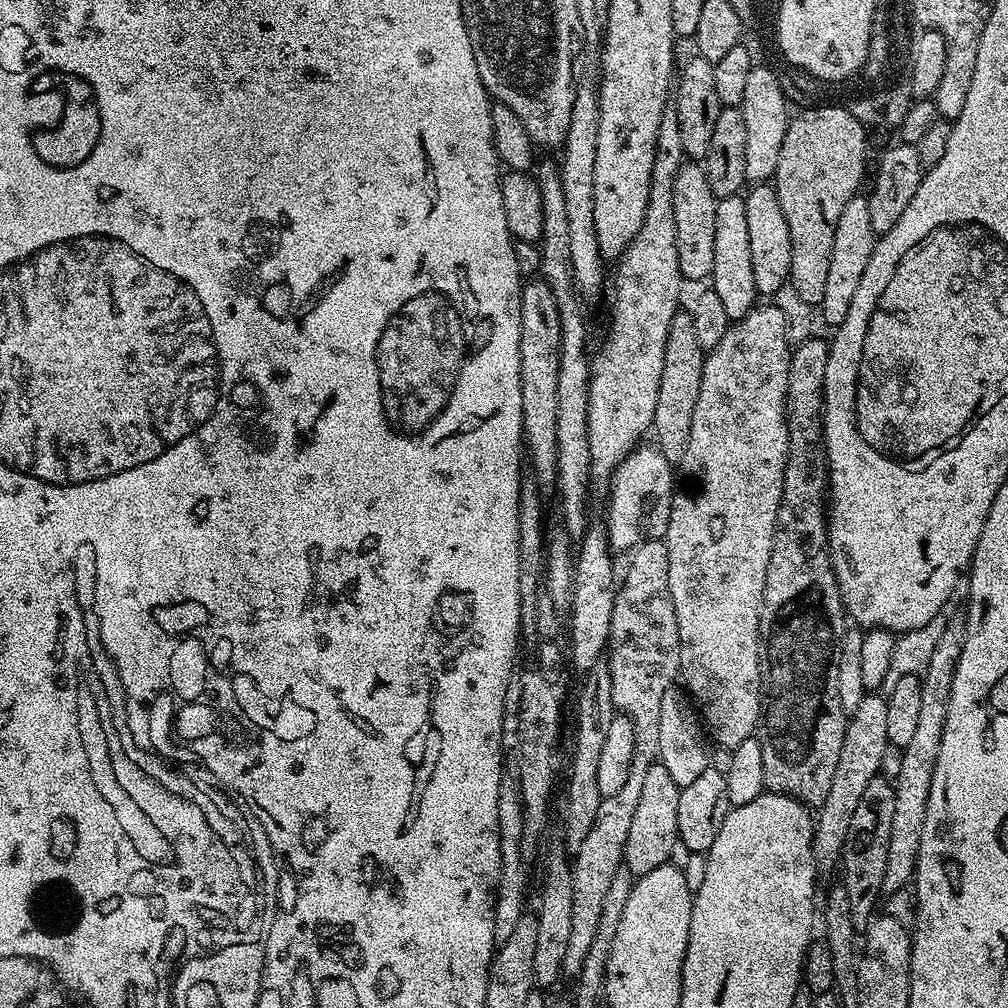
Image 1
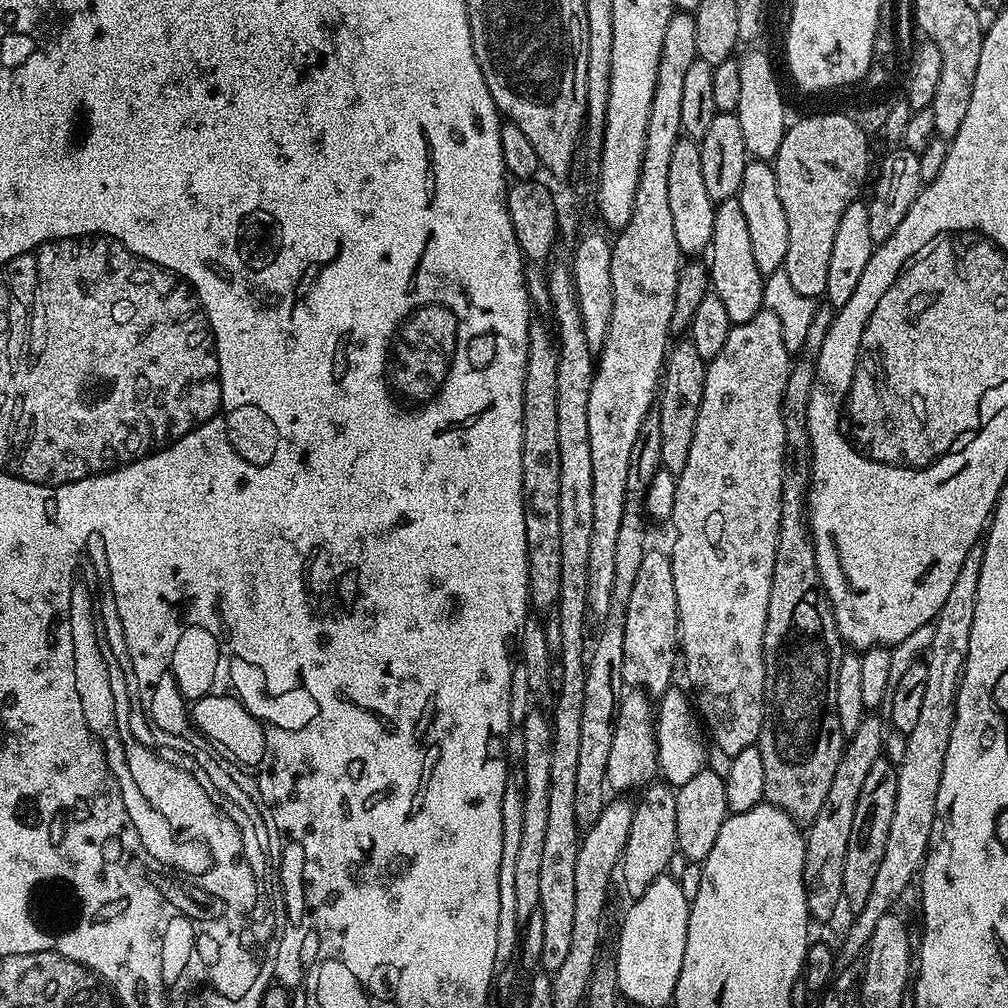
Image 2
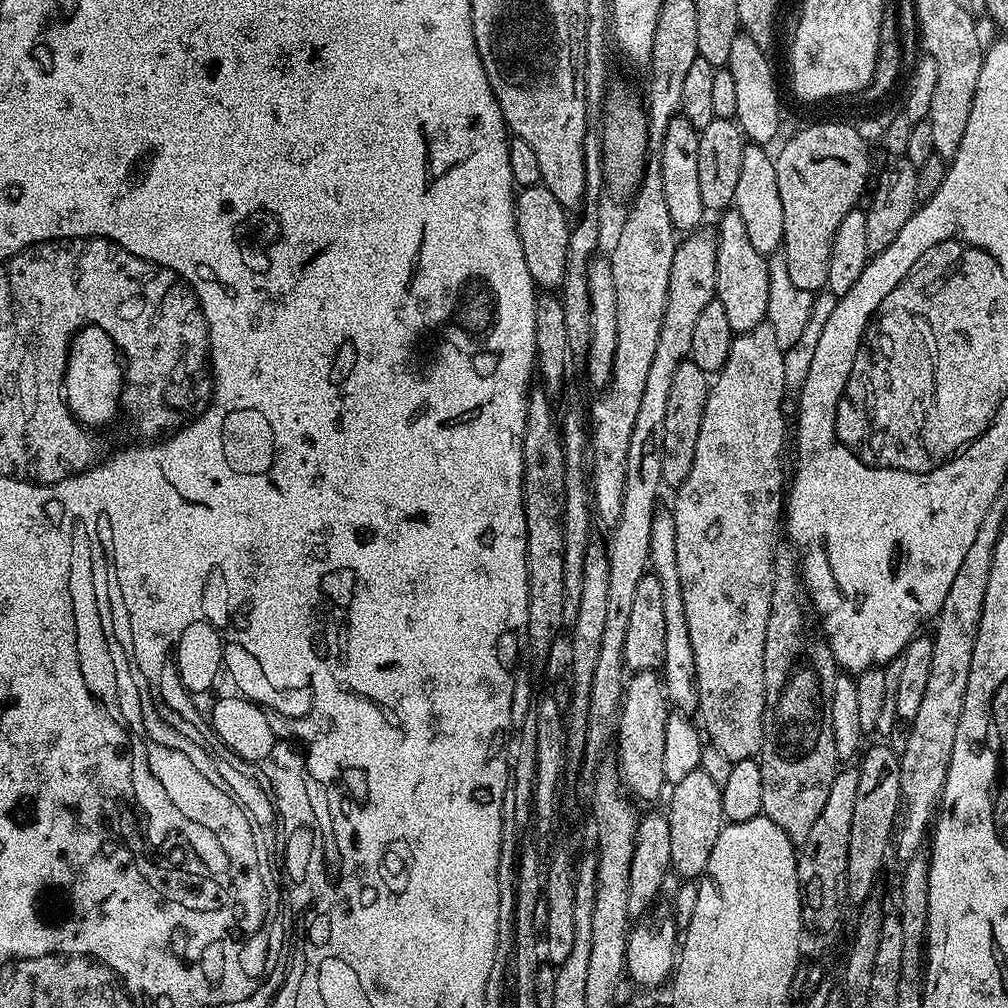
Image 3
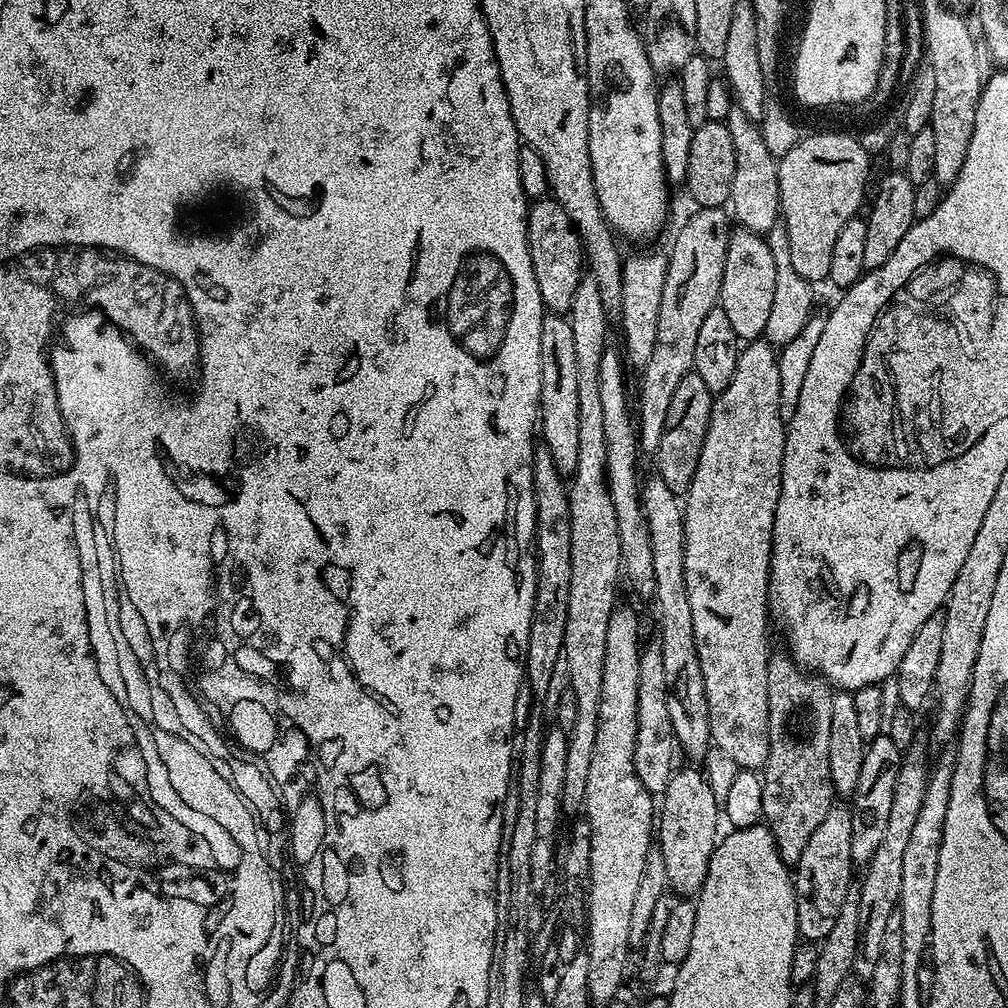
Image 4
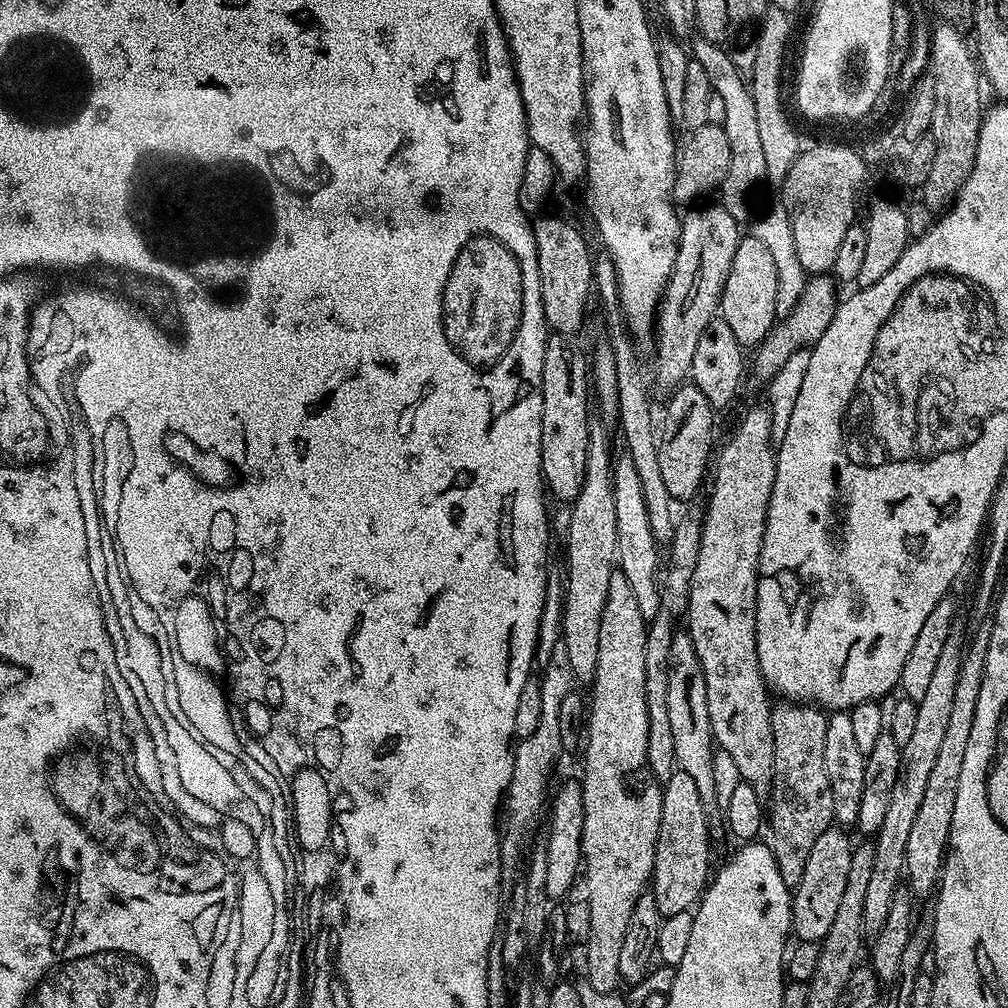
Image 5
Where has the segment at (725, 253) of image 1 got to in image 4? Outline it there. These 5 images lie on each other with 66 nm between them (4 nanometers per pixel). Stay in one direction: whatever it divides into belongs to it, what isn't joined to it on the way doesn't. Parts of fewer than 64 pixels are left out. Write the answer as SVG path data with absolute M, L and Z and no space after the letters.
M733 227L726 252L726 270L722 270L722 290L718 307L730 318L737 341L759 340L766 330L770 309L774 306L774 254L761 233Z

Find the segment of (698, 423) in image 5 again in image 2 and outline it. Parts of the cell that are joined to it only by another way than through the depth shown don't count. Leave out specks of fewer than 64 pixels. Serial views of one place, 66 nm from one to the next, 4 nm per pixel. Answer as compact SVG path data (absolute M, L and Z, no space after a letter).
M684 338L671 345L664 362L662 391L658 396L658 415L662 426L663 471L679 474L686 470L686 457L694 442L694 426L698 422L698 410L702 406L702 390L706 382L706 362L698 350L694 350L691 339Z

